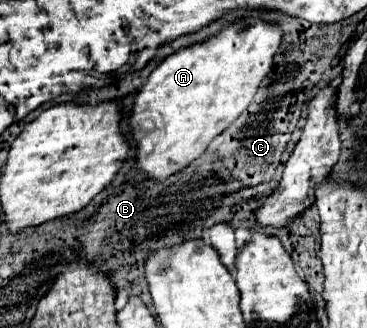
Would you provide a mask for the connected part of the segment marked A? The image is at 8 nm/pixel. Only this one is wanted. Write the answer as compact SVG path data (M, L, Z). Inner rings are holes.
M237 19L231 25L223 25L221 31L201 43L183 47L173 55L165 57L149 75L145 85L141 87L139 95L135 97L133 115L131 115L131 129L137 141L137 163L139 169L145 171L153 179L165 179L183 167L187 167L193 159L197 159L211 139L223 133L253 101L259 83L271 71L273 55L281 45L283 29L277 23L265 21L249 21Z

